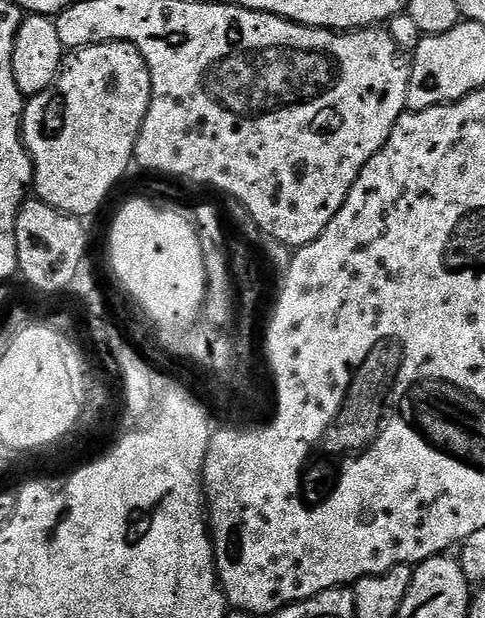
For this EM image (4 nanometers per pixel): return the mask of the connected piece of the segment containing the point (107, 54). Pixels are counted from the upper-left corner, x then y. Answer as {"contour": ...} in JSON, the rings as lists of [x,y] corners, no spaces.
{"contour":[[[101,42],[95,46],[82,46],[78,50],[71,50],[62,59],[62,70],[56,76],[56,80],[44,92],[33,95],[26,102],[26,111],[22,113],[22,140],[30,151],[30,158],[34,162],[33,193],[44,204],[56,208],[60,212],[70,214],[74,218],[89,219],[89,214],[94,214],[106,202],[106,197],[114,190],[114,185],[126,174],[126,169],[134,162],[134,145],[138,139],[140,128],[144,124],[144,116],[148,116],[150,97],[152,96],[152,80],[150,69],[144,60],[144,56],[131,42]]]}

